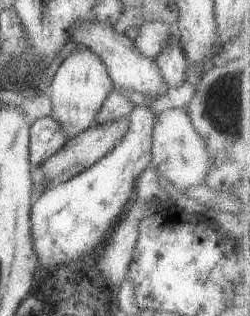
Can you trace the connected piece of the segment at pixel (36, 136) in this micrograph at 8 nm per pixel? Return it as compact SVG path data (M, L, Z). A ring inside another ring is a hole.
M44 116L31 120L29 127L28 161L33 168L38 168L52 153L58 151L65 141L66 133L60 123L52 116Z

